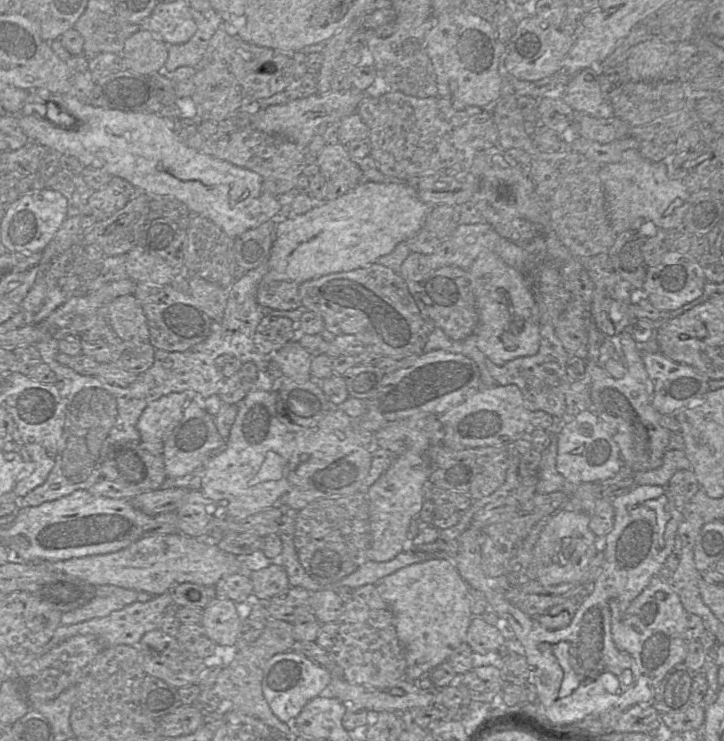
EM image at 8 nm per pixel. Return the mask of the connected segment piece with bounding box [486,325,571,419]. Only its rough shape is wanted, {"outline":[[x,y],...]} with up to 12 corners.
{"outline":[[551,325],[533,356],[488,358],[499,386],[516,385],[525,407],[566,413],[569,354]]}

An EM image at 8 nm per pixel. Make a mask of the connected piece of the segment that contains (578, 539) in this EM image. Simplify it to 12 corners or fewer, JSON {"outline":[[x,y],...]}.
{"outline":[[556,511],[535,546],[536,581],[580,581],[595,556],[590,516]]}

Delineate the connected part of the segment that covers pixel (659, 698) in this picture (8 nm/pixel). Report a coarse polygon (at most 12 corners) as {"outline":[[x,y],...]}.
{"outline":[[683,662],[670,669],[651,705],[661,714],[692,704],[696,671]]}

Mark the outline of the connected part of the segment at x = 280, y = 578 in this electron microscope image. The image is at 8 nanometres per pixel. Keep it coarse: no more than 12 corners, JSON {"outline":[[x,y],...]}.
{"outline":[[284,567],[253,571],[252,600],[268,602],[290,587]]}

